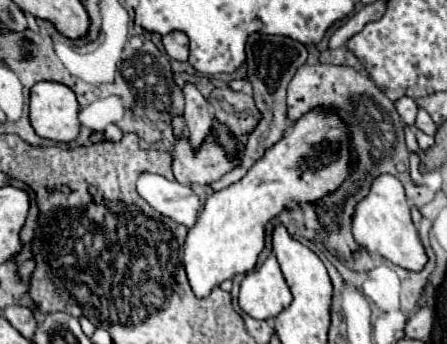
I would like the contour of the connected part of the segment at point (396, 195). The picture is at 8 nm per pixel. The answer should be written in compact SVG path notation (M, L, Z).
M389 173L377 175L369 187L369 193L355 205L355 213L351 215L351 231L361 247L365 247L371 253L383 255L385 259L399 267L419 271L427 263L425 249L411 221L403 185Z

